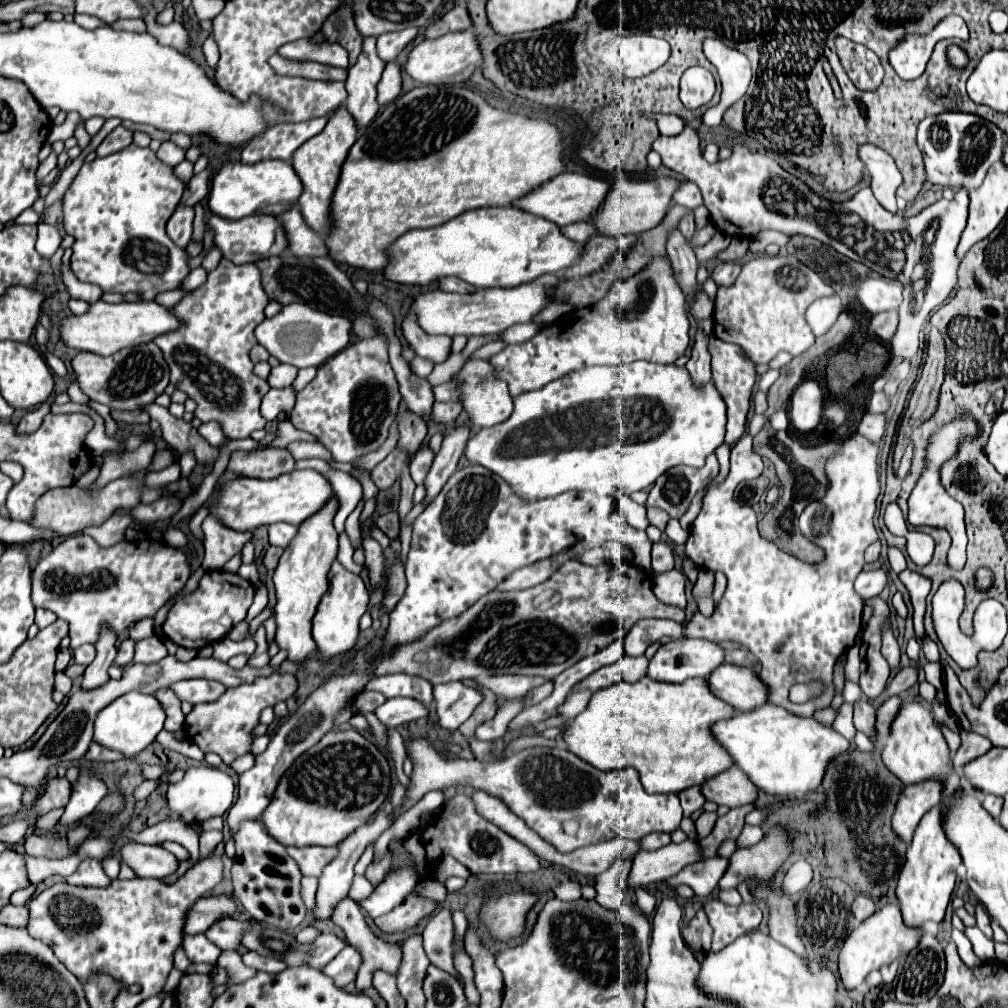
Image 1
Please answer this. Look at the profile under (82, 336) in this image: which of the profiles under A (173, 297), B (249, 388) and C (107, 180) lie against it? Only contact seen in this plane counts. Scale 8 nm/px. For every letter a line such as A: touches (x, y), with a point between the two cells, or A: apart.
A: touches (163, 304)
B: touches (172, 330)
C: touches (147, 301)

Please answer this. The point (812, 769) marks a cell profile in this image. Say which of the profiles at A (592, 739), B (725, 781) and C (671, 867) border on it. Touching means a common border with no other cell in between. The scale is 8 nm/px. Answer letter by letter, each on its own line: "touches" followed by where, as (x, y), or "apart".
A: touches (718, 739)
B: touches (747, 776)
C: apart

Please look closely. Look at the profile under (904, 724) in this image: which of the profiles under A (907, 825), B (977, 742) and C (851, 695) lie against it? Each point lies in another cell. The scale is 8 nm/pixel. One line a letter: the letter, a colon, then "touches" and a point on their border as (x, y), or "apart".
A: touches (930, 778)
B: touches (954, 768)
C: apart

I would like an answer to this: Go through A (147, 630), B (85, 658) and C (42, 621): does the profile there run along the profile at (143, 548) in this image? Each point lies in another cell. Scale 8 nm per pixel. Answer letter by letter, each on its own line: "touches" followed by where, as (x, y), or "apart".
A: touches (143, 619)
B: touches (83, 644)
C: touches (49, 610)

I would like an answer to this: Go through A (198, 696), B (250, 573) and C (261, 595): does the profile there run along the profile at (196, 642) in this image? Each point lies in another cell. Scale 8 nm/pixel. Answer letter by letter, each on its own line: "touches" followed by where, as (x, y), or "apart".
A: apart
B: touches (245, 578)
C: touches (251, 603)

